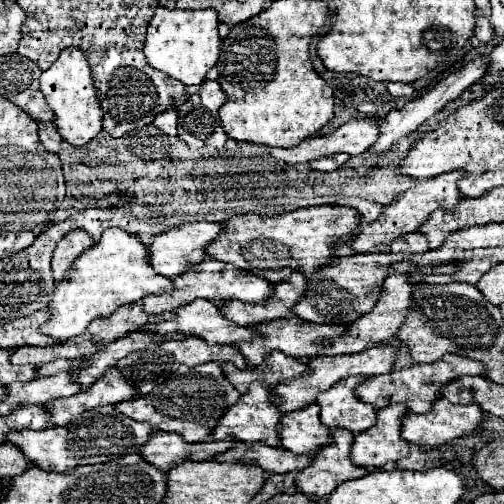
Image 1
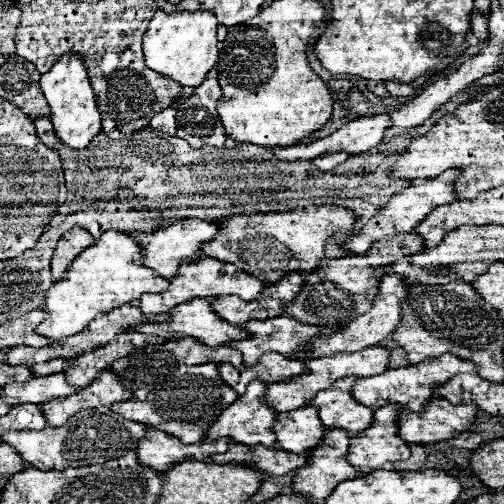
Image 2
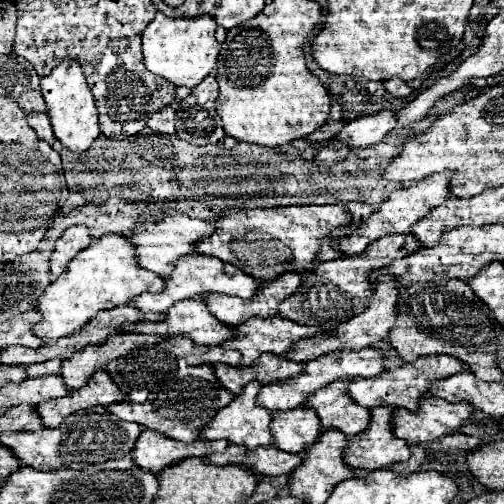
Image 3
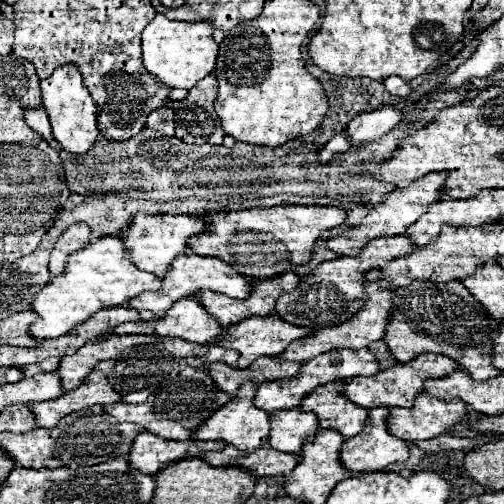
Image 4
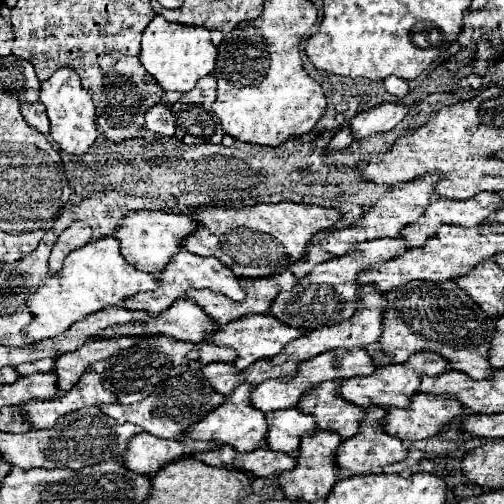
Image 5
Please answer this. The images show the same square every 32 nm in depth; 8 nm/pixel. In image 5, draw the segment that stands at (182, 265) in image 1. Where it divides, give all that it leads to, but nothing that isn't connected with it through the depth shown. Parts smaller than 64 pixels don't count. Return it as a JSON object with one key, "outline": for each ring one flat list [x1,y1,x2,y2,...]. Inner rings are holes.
{"outline":[[132,212,128,214,120,228,116,230,116,238,120,240,124,258,142,272,160,274,168,262,182,250,182,242,186,236,190,236,194,230,198,230,200,224,192,220,188,214,166,214,166,212]]}

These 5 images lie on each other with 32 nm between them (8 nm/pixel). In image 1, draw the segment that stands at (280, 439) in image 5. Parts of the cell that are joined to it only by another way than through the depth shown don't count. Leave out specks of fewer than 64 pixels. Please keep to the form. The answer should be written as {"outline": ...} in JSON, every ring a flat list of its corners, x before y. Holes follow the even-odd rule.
{"outline":[[318,404,284,414,278,432,282,436,282,446,294,454,314,456,318,450,332,444,330,428,322,424]]}

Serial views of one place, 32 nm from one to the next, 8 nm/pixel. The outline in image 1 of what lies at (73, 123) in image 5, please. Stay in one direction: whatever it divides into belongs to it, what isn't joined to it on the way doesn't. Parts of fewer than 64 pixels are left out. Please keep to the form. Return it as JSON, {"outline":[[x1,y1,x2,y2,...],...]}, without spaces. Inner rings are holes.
{"outline":[[64,48,54,64,42,72,40,90,48,106,56,114,56,128,62,138,74,146,88,144,102,130,102,108,92,80,92,70,86,54,80,48]]}

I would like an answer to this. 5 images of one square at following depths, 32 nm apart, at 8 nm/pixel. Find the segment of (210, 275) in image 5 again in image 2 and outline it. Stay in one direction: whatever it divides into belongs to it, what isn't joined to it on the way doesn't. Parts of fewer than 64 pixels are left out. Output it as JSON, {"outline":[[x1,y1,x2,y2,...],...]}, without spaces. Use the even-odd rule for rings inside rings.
{"outline":[[206,256,204,260,196,260,196,264,184,264,184,268,180,268,180,272,170,280,168,292,142,296,138,300,138,306,142,308,144,314,160,314,160,312,170,312,174,306,194,300,194,298,212,300,212,298,220,298,220,296,238,296,246,302,252,302,252,300,260,300,266,288,268,288,268,284,264,280,260,280,248,272,236,270,236,268,228,266,226,262]]}

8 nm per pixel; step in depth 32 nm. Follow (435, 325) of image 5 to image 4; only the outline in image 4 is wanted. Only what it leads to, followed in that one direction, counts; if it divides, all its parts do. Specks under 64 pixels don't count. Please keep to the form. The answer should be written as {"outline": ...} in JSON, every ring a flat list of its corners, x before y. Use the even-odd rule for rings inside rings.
{"outline":[[460,280,444,284,412,282,404,288,396,288,392,324,384,342,400,362,410,362,418,354,434,352,454,358,460,368,468,370,476,380,490,380,500,374,492,364,494,336,498,334,498,322,486,312,486,308,468,292]]}

